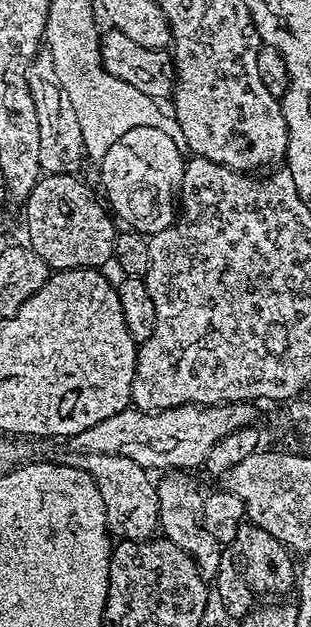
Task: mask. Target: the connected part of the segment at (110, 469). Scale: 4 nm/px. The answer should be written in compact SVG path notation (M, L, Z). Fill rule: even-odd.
M68 451L68 454L62 457L62 461L65 465L73 465L86 470L94 479L102 495L104 519L108 522L108 531L113 538L141 542L149 540L159 530L157 482L153 479L151 481L148 478L151 477L149 470L134 463L134 459L128 459L122 455Z

